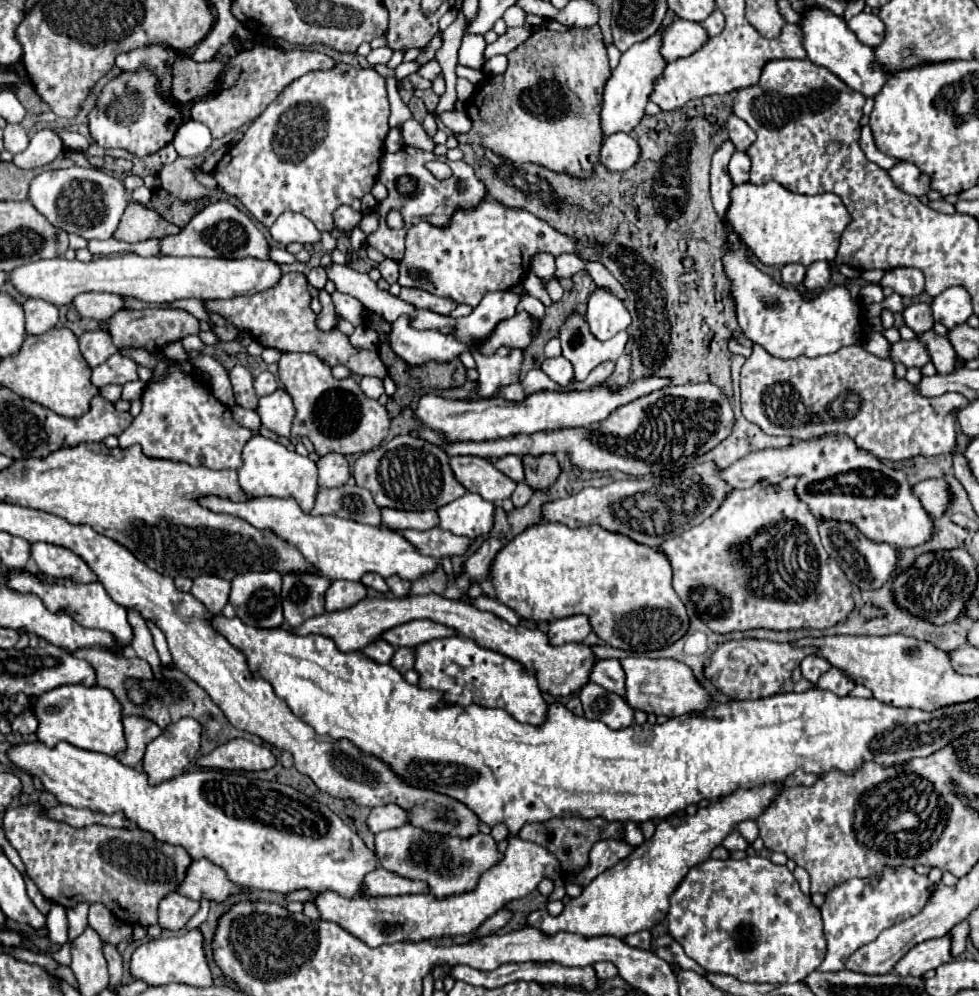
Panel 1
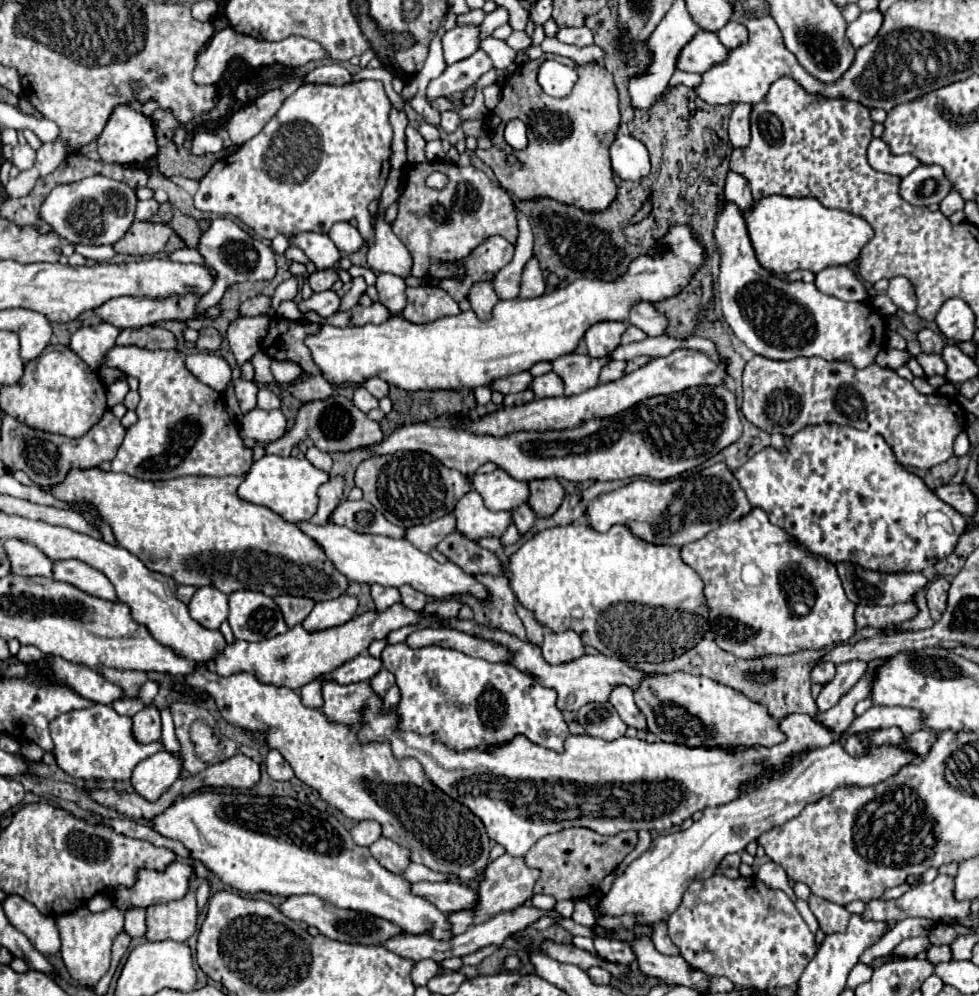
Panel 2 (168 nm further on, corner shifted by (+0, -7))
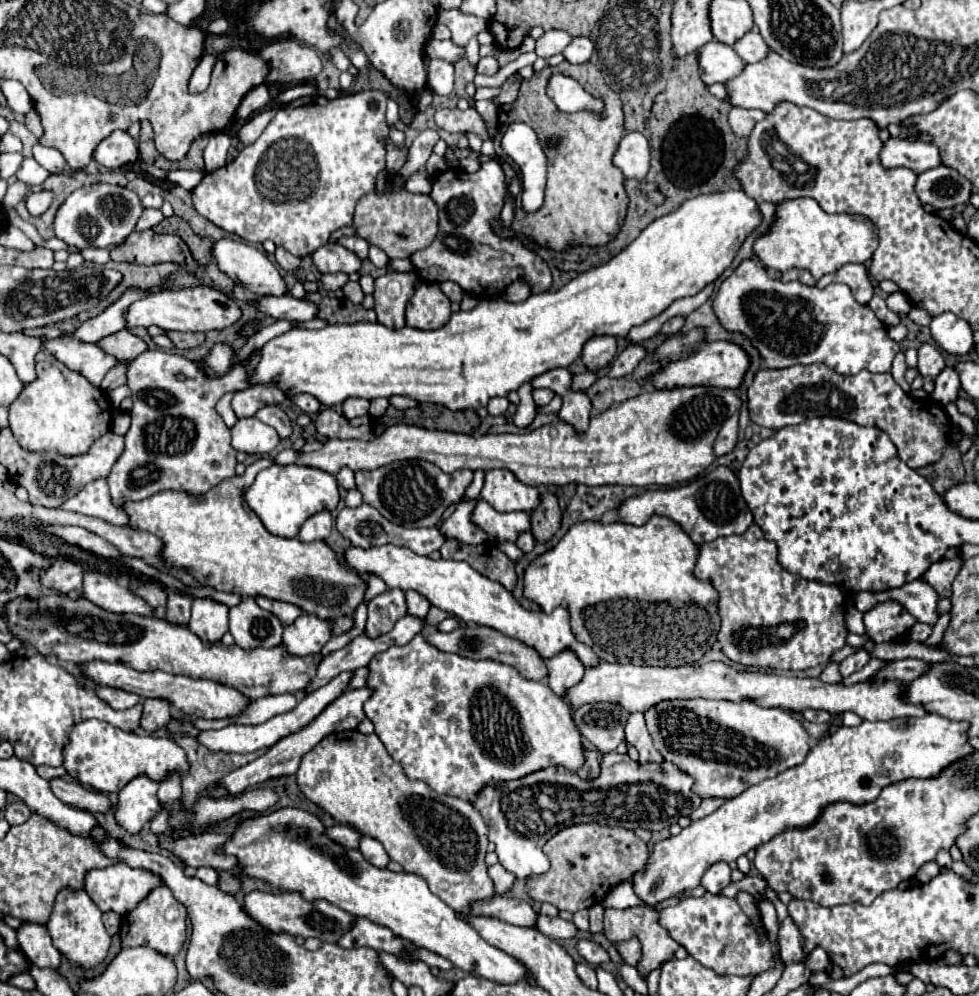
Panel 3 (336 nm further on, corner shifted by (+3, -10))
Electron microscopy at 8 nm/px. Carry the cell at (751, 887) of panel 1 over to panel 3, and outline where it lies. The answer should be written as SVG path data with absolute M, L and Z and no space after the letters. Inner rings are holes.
M706 891L702 897L682 897L678 905L660 911L660 923L668 929L672 939L676 939L676 943L688 951L688 955L692 955L704 967L716 971L720 977L758 977L772 969L780 957L780 941L770 941L768 935L760 939L760 933L754 929L750 917L742 911L738 901L720 893L712 895Z

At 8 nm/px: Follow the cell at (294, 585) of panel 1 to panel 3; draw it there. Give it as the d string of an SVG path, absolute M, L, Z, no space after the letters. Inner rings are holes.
M256 597L256 603L258 603L260 607L264 607L266 611L272 611L272 613L280 619L280 623L282 623L284 627L290 625L290 623L294 623L294 621L304 613L300 607L296 607L296 605L292 605L292 603L272 601L272 599L266 599L266 597Z

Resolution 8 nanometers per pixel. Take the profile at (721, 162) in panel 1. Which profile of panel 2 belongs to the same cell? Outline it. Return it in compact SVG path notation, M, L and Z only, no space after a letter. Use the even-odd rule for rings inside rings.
M723 196L721 206L717 212L715 222L715 242L717 242L717 254L721 256L721 268L717 278L717 292L719 292L719 304L723 310L723 320L729 324L733 334L745 342L747 348L751 348L755 354L771 358L771 360L793 360L799 356L819 356L829 362L847 362L855 368L865 368L875 362L875 356L885 346L885 320L877 310L873 310L865 302L845 302L835 296L823 294L817 290L815 284L805 282L783 282L775 274L767 272L755 258L745 218L739 216L739 208L735 204L727 204L723 208Z

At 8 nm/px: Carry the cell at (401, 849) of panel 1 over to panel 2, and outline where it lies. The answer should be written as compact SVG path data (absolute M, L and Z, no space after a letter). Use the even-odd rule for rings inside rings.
M379 838L377 842L373 842L369 846L369 850L371 850L373 858L389 872L401 874L407 868L407 864L411 862L409 852L405 848L399 848L399 844L395 844L393 840L387 840L387 838Z

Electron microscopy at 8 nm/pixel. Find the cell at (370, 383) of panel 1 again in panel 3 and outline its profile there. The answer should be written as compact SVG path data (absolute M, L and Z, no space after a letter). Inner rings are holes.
M350 397L350 399L346 399L346 401L342 403L344 415L346 415L348 419L366 415L366 413L368 413L368 405L370 405L370 401L368 401L368 399L360 399L360 397Z

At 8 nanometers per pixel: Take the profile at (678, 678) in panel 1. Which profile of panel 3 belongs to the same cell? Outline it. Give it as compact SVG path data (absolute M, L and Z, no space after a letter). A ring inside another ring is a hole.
M668 699L664 703L656 703L646 713L646 725L654 739L654 747L662 753L666 761L672 761L682 771L690 773L696 779L694 791L700 797L726 797L732 799L746 791L750 785L756 785L768 777L774 777L798 763L810 751L808 733L802 723L798 723L790 713L780 711L776 707L760 707L750 699L744 701L712 701L712 699Z

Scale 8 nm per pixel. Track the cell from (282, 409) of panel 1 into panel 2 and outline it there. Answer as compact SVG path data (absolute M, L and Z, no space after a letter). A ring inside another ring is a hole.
M255 408L247 412L239 424L241 438L253 438L261 444L279 440L285 434L285 416L281 410L261 410Z

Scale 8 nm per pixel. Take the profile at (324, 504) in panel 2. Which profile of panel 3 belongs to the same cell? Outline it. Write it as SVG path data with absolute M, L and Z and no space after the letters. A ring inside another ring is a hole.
M328 509L324 511L318 511L314 515L310 515L300 533L298 533L298 539L300 541L316 541L316 539L326 539L330 535L330 529L332 529L332 515Z

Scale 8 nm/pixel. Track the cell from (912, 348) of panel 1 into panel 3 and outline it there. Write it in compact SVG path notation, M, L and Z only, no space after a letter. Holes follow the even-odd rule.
M944 367L940 371L940 375L934 379L936 387L934 387L934 399L940 403L950 403L958 399L958 389L960 389L960 379L956 375L956 371L952 367Z

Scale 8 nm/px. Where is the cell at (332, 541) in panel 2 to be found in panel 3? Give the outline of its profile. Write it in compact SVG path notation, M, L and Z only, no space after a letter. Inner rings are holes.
M350 545L344 553L346 565L362 575L378 575L388 587L398 587L402 591L414 589L420 595L424 595L432 605L464 619L466 623L476 623L484 627L492 627L504 635L510 635L514 639L520 639L528 647L536 649L540 657L552 657L564 647L570 647L576 651L580 661L584 665L596 665L598 657L596 653L580 643L574 633L570 631L568 611L564 607L554 609L550 615L542 611L526 611L520 607L520 603L508 593L500 583L490 581L482 577L478 571L474 571L464 561L432 561L430 557L420 557L414 551L408 551L406 547L396 545L380 545L362 549L356 545Z

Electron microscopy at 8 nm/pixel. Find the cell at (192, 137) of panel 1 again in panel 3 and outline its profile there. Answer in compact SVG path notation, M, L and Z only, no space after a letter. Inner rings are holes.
M212 133L210 141L204 149L204 163L206 163L206 173L216 171L226 165L226 155L230 149L230 137L226 133Z

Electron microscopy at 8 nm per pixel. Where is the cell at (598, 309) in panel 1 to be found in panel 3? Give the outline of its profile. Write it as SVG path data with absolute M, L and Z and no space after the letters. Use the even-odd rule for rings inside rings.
M596 335L588 339L588 343L582 349L582 361L588 369L598 371L606 367L616 355L616 337L612 335Z

